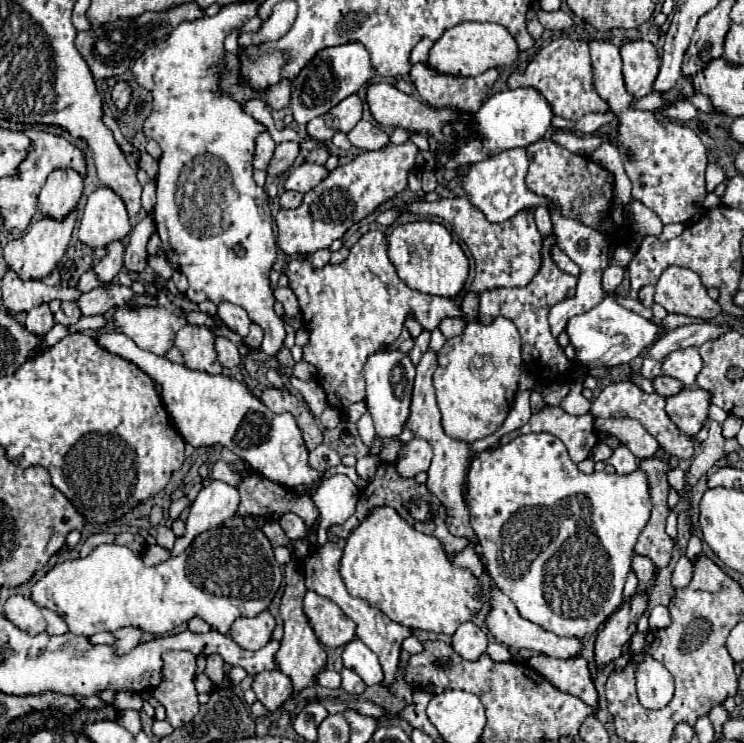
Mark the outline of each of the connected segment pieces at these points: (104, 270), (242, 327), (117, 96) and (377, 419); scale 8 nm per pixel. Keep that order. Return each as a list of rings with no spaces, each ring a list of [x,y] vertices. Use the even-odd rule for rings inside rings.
[[[112,241],[106,245],[106,255],[94,265],[94,273],[102,283],[112,281],[114,275],[122,269],[124,265],[124,243],[122,241]]]
[[[228,301],[218,303],[218,317],[220,317],[220,321],[222,321],[228,329],[232,329],[232,331],[236,331],[238,335],[246,337],[246,333],[248,333],[248,329],[250,329],[250,319],[248,319],[248,315],[246,315],[246,311],[244,311],[242,307],[232,305],[232,303],[228,303]]]
[[[116,83],[116,87],[112,89],[112,101],[118,109],[126,109],[128,107],[128,101],[130,101],[130,85],[128,83]]]
[[[400,351],[374,353],[366,361],[364,377],[366,377],[366,403],[370,405],[376,435],[378,435],[378,439],[382,443],[380,459],[390,461],[390,465],[394,465],[398,461],[398,453],[406,447],[406,443],[402,439],[398,439],[398,437],[404,431],[404,425],[406,425],[406,421],[410,417],[414,365],[412,365],[410,357],[400,353]]]

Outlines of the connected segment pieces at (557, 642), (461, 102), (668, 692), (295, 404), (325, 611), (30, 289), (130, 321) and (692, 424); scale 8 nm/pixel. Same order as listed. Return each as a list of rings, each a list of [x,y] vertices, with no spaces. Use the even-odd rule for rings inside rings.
[[[492,587],[490,615],[486,619],[486,625],[488,625],[490,633],[496,637],[496,641],[506,643],[510,649],[530,649],[534,653],[548,655],[548,657],[554,657],[554,659],[574,659],[574,657],[580,657],[580,651],[582,651],[582,639],[578,639],[578,637],[558,637],[558,635],[542,629],[540,625],[520,617],[520,613],[514,607],[514,603],[510,601],[510,597],[506,597],[496,587]]]
[[[416,63],[416,65],[412,65],[410,77],[412,77],[412,83],[416,85],[422,101],[426,101],[430,107],[458,107],[458,109],[472,111],[472,114],[474,114],[479,111],[484,99],[488,97],[494,81],[498,79],[498,71],[488,69],[482,75],[476,75],[476,77],[452,77],[452,75],[434,73],[424,63]]]
[[[644,653],[644,661],[636,671],[636,689],[638,699],[646,709],[662,709],[674,695],[674,677],[662,663]]]
[[[266,387],[260,395],[260,401],[276,411],[276,413],[282,413],[282,411],[290,411],[298,423],[298,427],[302,429],[304,433],[304,441],[306,441],[306,447],[312,451],[316,449],[320,443],[322,443],[322,431],[320,427],[316,425],[316,419],[314,415],[310,413],[310,409],[306,407],[306,403],[296,397],[290,389],[286,387]]]
[[[308,591],[304,597],[304,611],[312,623],[314,633],[326,647],[344,647],[356,639],[356,625],[330,599]]]
[[[10,269],[10,273],[2,279],[2,305],[8,311],[30,311],[40,303],[50,303],[54,299],[78,299],[82,295],[80,289],[62,289],[62,287],[48,287],[42,281],[22,281],[18,273]]]
[[[158,291],[158,307],[134,307],[134,305],[124,305],[124,307],[118,307],[116,313],[114,313],[114,319],[116,319],[116,325],[118,325],[118,331],[128,335],[140,349],[146,349],[154,355],[160,355],[164,357],[166,351],[174,345],[174,335],[180,327],[186,325],[186,319],[180,315],[180,309],[170,303],[170,299]]]
[[[682,389],[678,395],[666,399],[666,413],[684,435],[694,437],[700,431],[704,419],[708,417],[708,405],[710,405],[710,395],[704,389]]]

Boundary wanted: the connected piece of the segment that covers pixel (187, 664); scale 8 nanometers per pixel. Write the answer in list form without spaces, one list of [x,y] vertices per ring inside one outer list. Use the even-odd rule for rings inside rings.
[[[170,651],[162,657],[162,681],[154,689],[154,697],[166,709],[166,721],[182,727],[198,713],[196,691],[196,657],[190,651]]]

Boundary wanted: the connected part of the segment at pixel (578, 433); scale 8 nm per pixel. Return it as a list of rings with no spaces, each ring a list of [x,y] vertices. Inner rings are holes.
[[[546,405],[540,413],[532,415],[524,427],[504,435],[500,439],[500,445],[510,443],[518,435],[540,433],[540,431],[546,431],[546,433],[552,433],[554,437],[558,437],[566,445],[570,459],[574,463],[588,459],[592,447],[598,443],[598,435],[594,431],[594,417],[590,417],[590,413],[576,417],[576,415],[562,411],[560,407]]]

